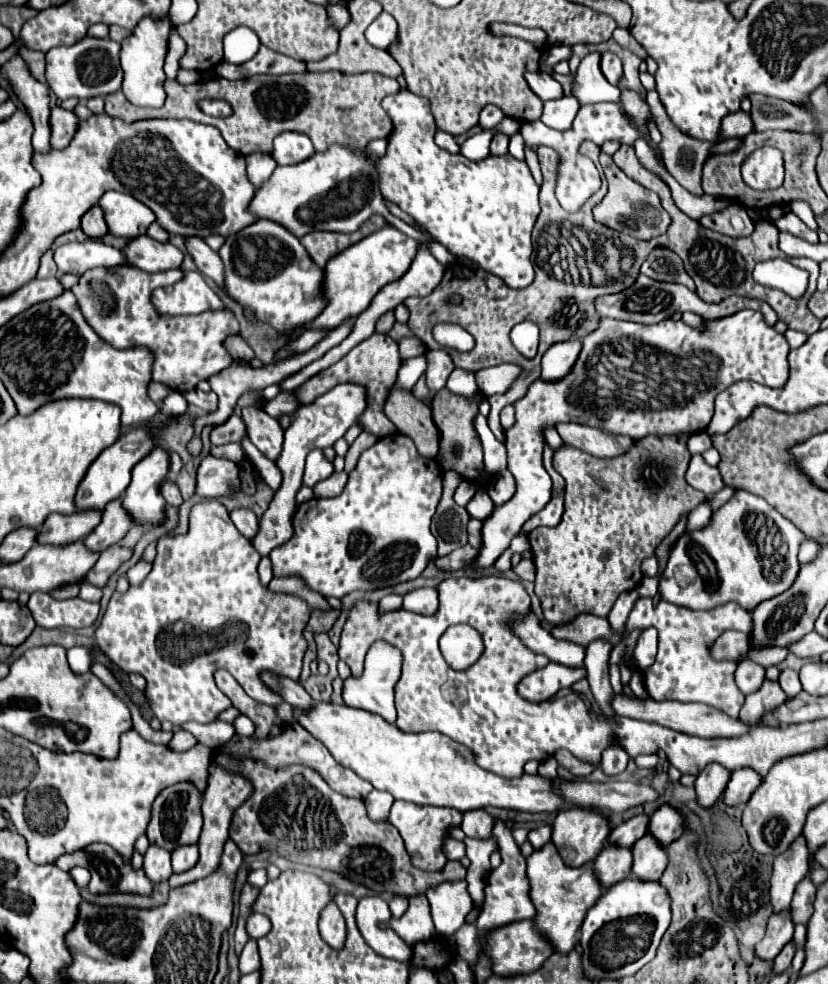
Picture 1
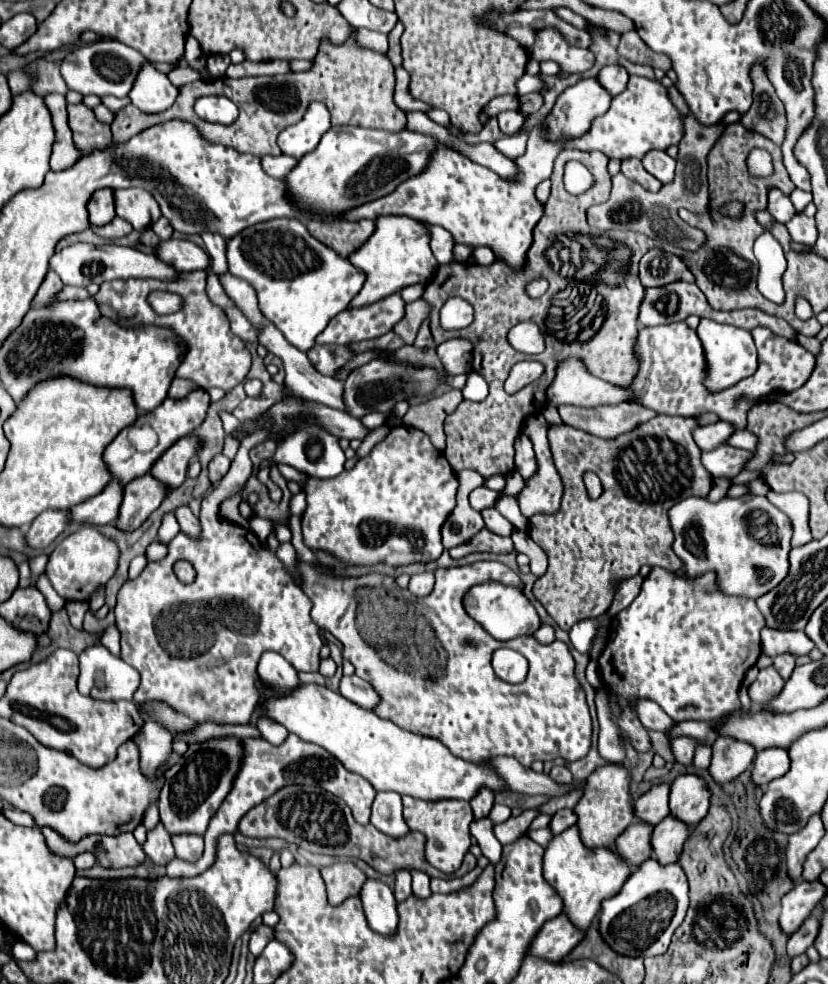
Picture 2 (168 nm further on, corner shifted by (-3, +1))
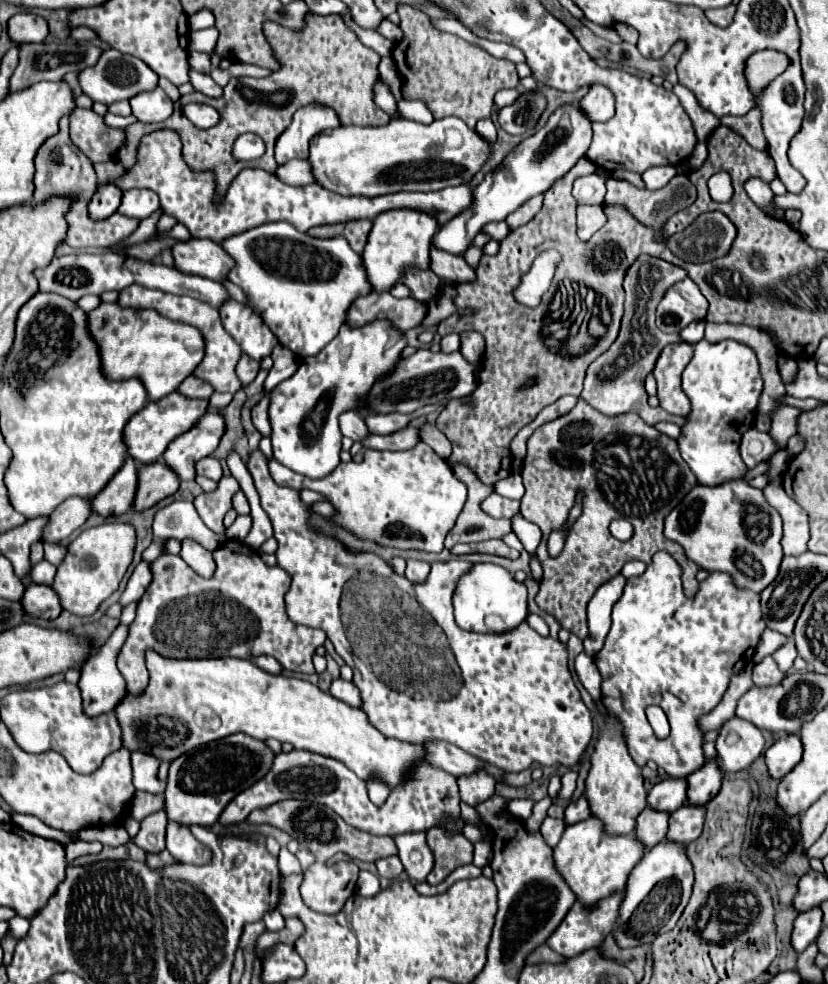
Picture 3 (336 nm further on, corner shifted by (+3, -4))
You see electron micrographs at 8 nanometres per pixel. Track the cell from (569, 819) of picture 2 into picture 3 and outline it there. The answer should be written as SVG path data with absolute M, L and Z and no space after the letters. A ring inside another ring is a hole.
M580 796L578 800L574 800L574 802L568 804L564 820L566 820L566 824L576 824L576 822L586 820L586 818L590 818L590 816L592 816L592 812L590 812L588 800L586 800L584 796Z

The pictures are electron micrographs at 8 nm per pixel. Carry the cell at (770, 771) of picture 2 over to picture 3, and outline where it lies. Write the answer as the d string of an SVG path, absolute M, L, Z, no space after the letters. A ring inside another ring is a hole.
M786 736L782 740L776 740L766 750L766 766L770 770L770 776L784 778L800 760L802 760L802 740L798 736Z

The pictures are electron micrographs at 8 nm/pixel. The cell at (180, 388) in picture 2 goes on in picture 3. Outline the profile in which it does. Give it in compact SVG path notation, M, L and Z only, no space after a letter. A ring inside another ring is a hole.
M188 376L188 378L180 384L178 392L184 394L184 396L190 396L190 398L210 398L212 392L214 392L214 388L208 386L208 382L196 378L196 376Z

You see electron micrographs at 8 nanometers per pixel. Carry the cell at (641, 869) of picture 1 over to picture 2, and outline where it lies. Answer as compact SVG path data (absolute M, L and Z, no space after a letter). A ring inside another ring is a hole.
M674 817L662 819L650 837L652 845L652 859L656 859L660 865L672 865L678 861L682 853L682 845L688 837L690 829L682 825L680 821L674 821Z

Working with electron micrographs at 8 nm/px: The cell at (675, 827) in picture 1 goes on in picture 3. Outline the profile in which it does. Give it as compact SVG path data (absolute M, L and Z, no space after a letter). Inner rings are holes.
M716 758L704 762L702 768L698 768L686 778L688 780L688 804L710 802L720 792L722 778L724 778L724 772L720 770Z

